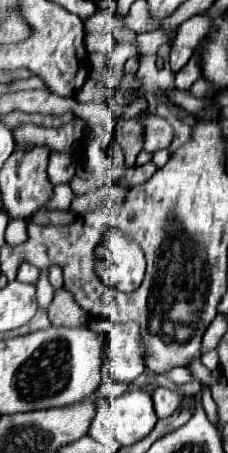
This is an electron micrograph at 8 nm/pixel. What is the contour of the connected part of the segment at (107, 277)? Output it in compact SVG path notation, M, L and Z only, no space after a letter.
M109 230L97 248L95 270L107 286L131 292L143 280L145 256L137 242L127 240L119 230Z

